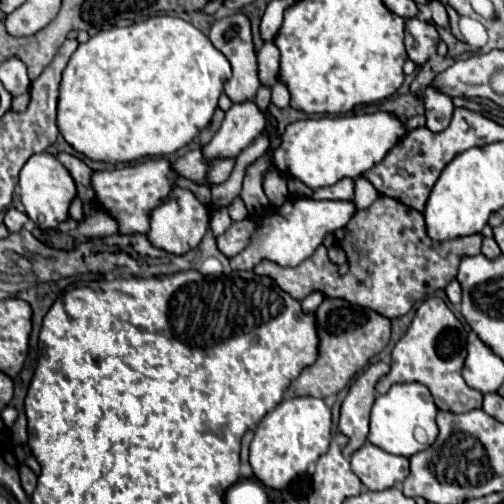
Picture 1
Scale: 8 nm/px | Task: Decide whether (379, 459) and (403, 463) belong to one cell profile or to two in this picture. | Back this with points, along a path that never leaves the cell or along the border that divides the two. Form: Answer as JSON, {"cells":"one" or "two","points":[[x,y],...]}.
{"cells":"one","points":[[391,458]]}

